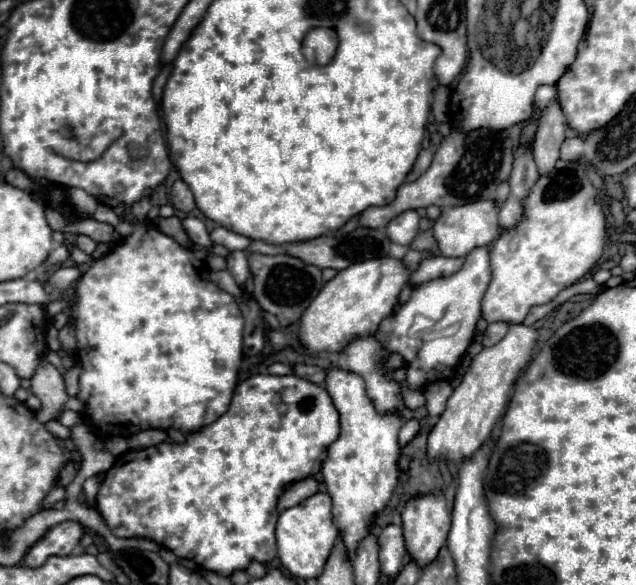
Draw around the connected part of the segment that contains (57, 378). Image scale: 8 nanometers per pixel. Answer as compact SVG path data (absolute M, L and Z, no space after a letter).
M42 360L30 378L30 392L40 398L42 410L36 414L36 418L44 424L48 420L58 418L68 394L64 390L64 380L62 374L52 366L48 360Z

